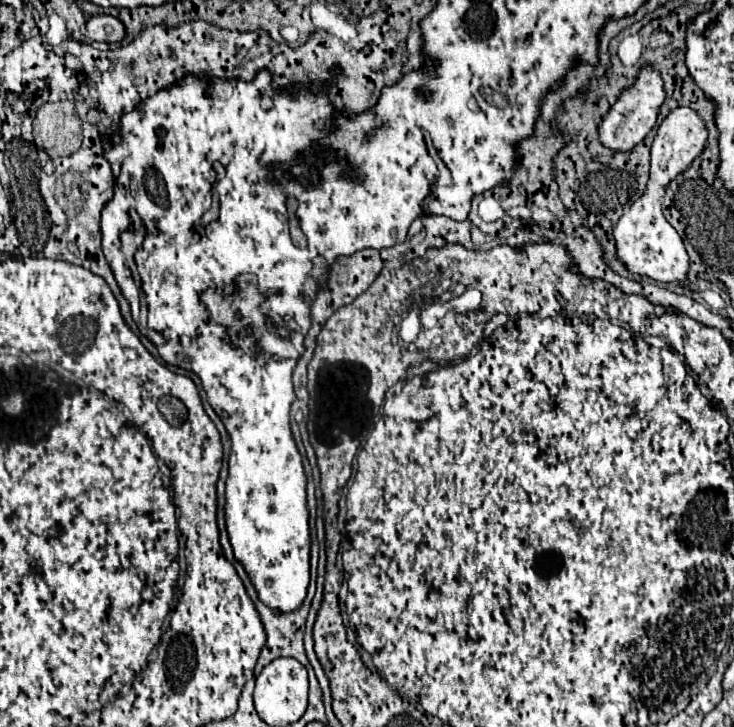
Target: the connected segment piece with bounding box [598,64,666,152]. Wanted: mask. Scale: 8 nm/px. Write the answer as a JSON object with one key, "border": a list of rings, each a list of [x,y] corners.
{"border":[[[650,64],[642,66],[638,70],[638,74],[634,76],[632,84],[622,90],[622,94],[616,98],[616,102],[602,116],[602,120],[598,124],[600,144],[612,152],[630,152],[656,126],[656,118],[658,118],[658,112],[660,112],[660,106],[664,104],[664,100],[666,100],[666,92],[664,92],[662,74]]]}

